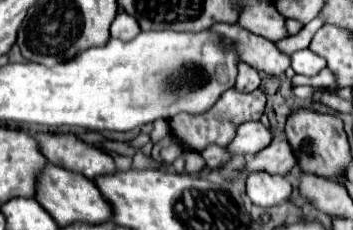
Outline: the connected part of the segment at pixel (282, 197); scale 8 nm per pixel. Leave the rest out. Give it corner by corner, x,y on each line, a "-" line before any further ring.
251,173
247,177
247,195
255,205
273,207
291,197
291,183
281,175
269,173

